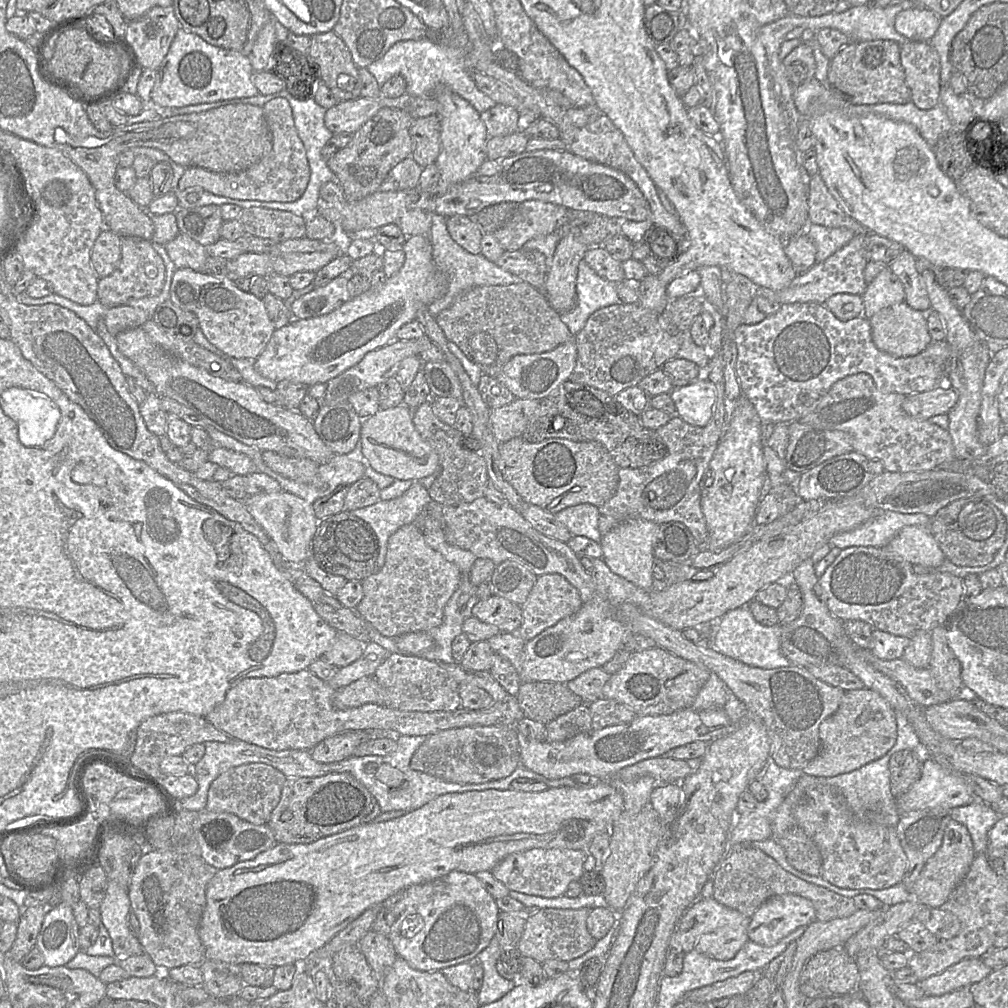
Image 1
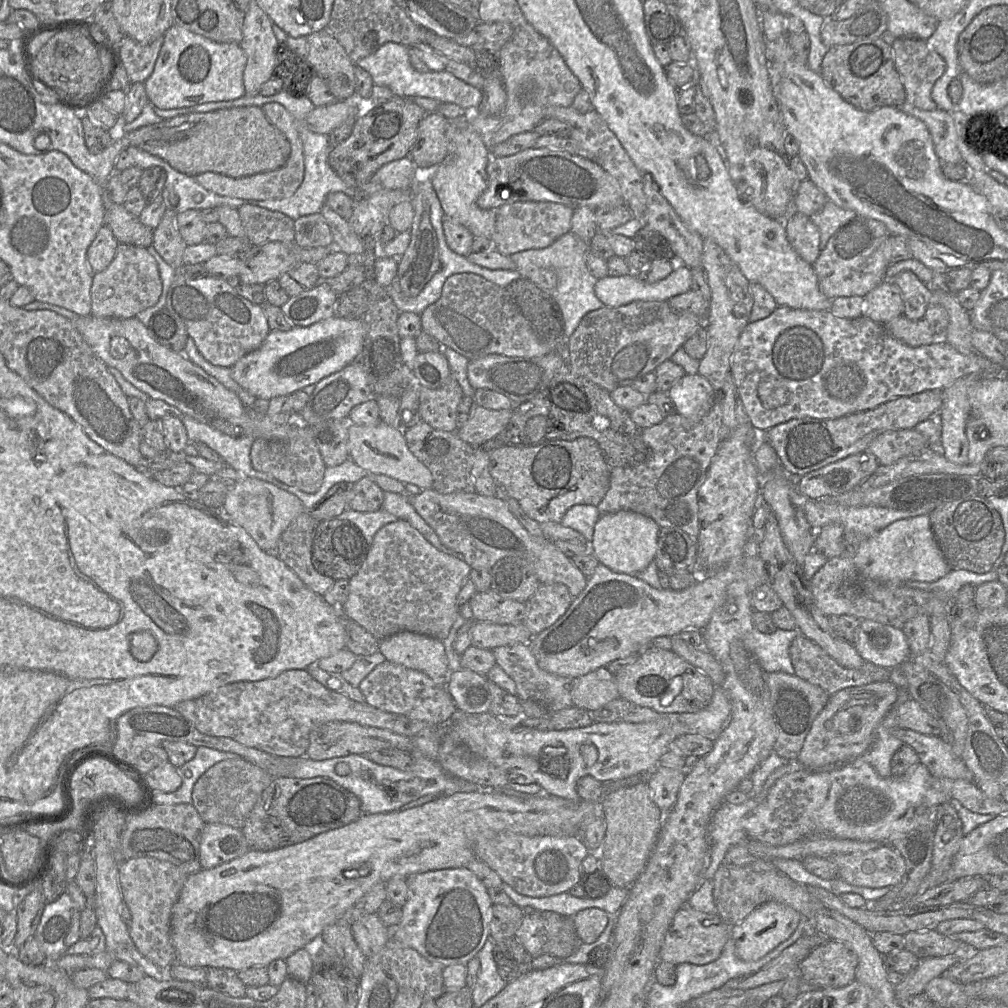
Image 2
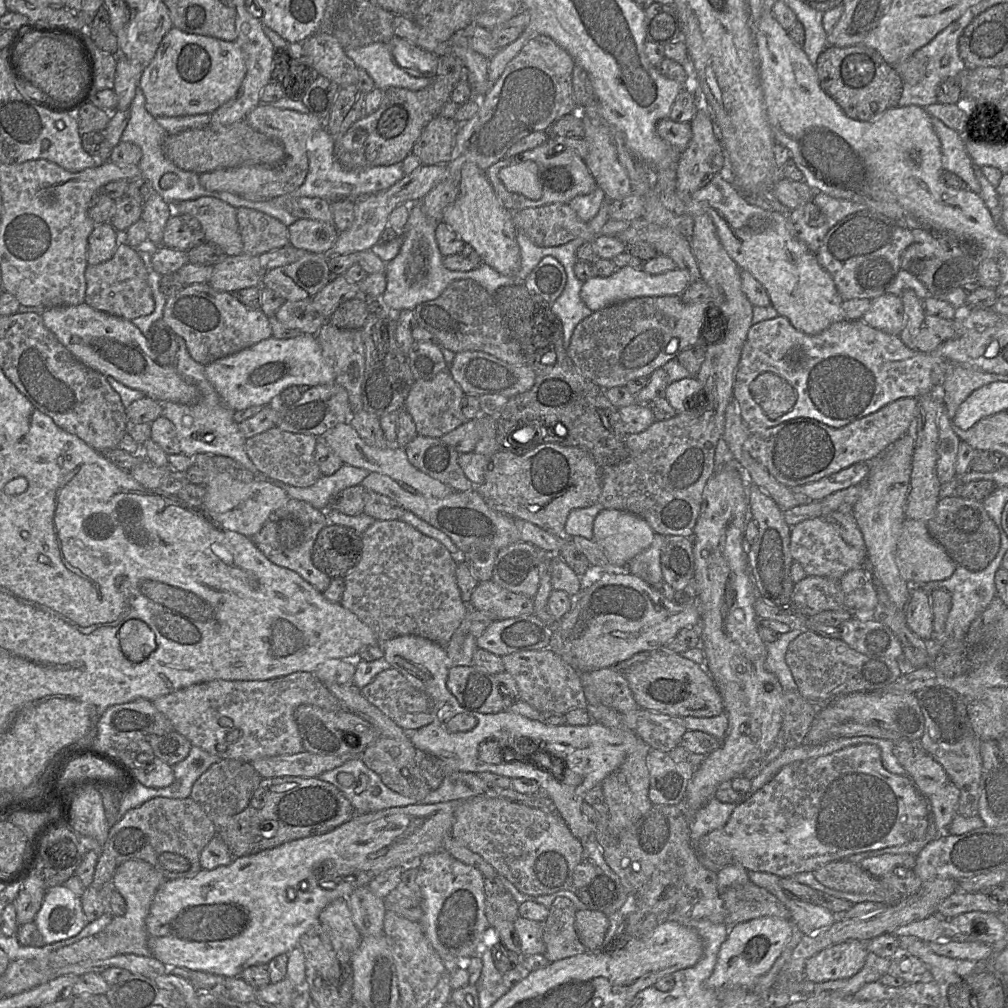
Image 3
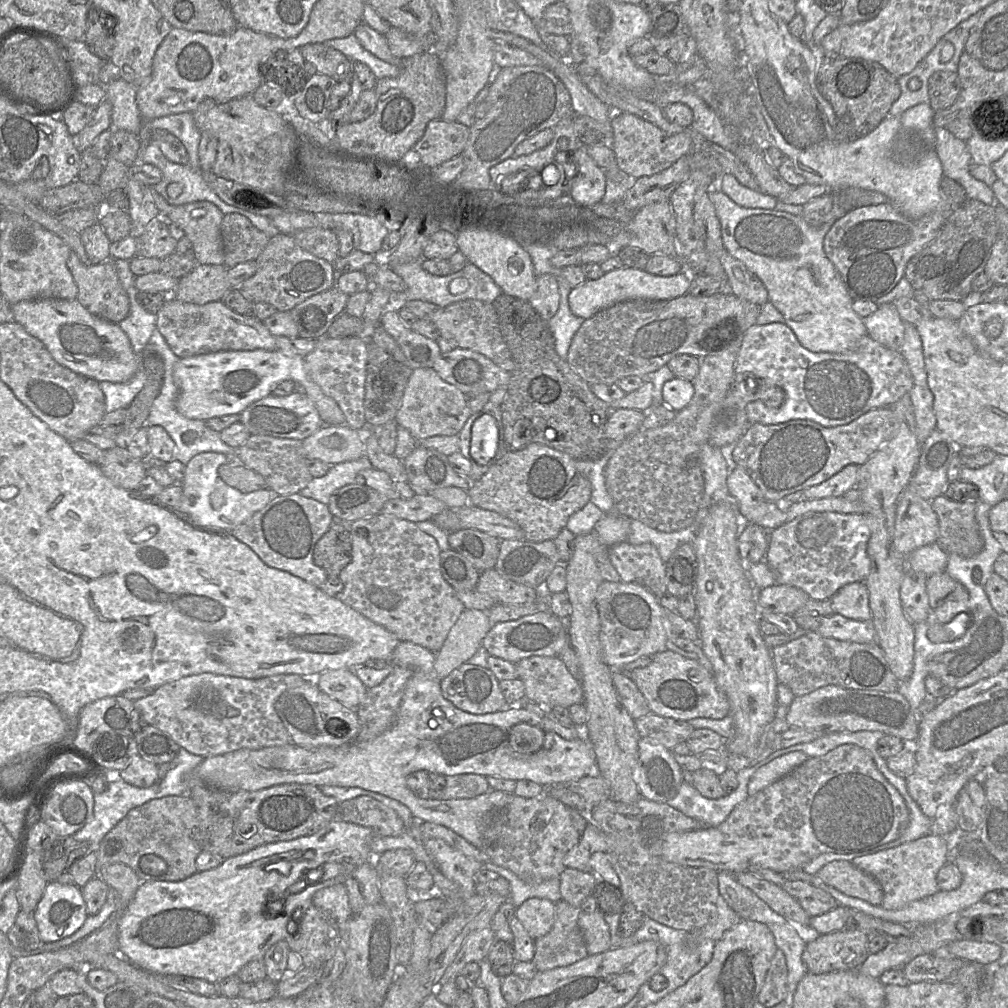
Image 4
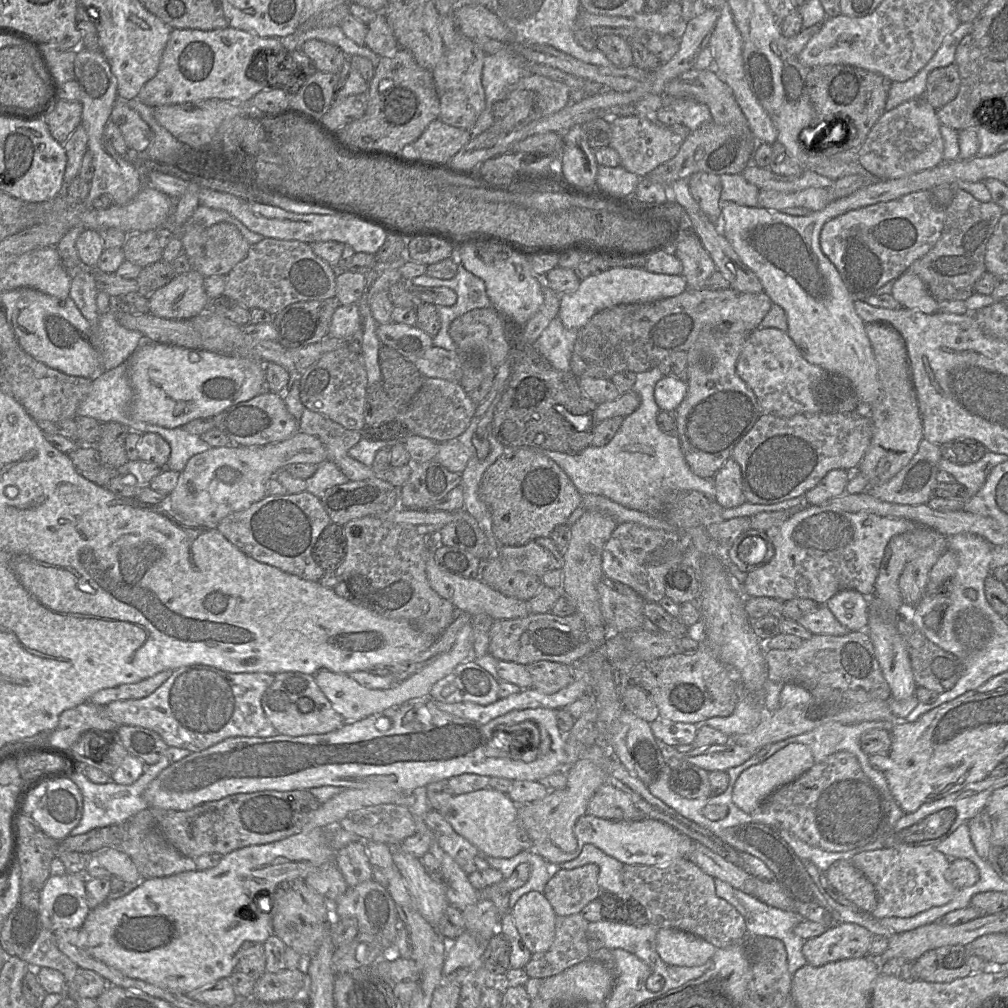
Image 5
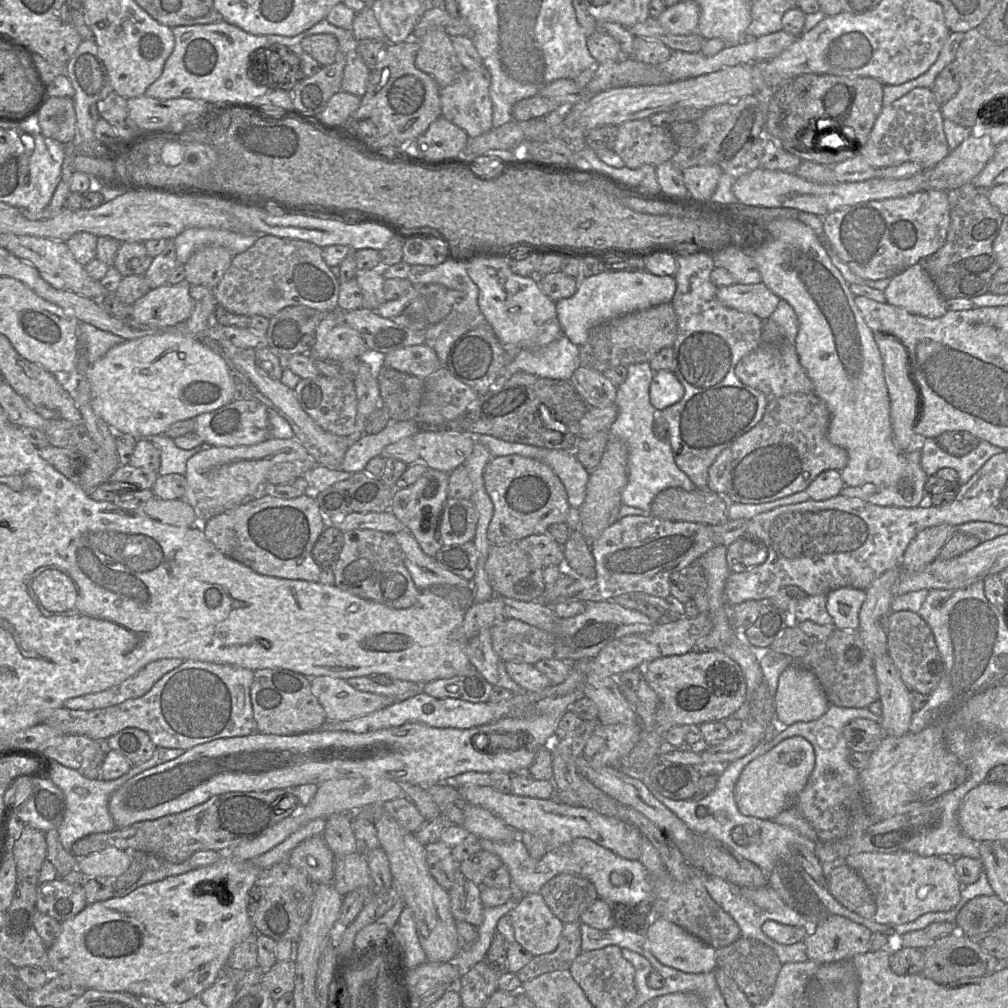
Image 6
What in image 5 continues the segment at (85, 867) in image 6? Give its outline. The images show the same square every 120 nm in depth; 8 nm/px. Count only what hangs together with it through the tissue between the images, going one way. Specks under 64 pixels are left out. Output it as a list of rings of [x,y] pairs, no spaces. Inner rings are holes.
[[[105,848],[93,855],[93,862],[124,882],[138,883],[141,877],[131,858],[116,848]]]

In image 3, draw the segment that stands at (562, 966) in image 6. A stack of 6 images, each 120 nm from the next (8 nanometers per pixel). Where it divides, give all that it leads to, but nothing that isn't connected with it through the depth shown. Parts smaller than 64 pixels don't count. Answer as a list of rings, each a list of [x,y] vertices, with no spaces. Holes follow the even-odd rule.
[[[556,897],[549,914],[543,922],[544,956],[552,963],[583,954],[585,946],[580,942],[575,931],[577,909],[571,900]]]

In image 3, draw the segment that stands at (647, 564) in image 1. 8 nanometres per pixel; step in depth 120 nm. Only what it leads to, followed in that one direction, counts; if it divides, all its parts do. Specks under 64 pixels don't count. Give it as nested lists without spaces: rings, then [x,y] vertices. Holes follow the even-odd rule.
[[[603,509],[594,520],[593,539],[613,570],[627,569],[629,561],[651,545],[654,535],[646,520],[627,511]]]

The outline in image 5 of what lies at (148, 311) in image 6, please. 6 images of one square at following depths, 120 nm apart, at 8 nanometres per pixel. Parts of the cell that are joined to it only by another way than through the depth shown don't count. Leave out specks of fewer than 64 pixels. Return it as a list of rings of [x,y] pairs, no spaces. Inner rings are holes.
[[[194,269],[176,275],[148,296],[149,313],[165,319],[191,319],[211,302],[204,289],[205,277]]]

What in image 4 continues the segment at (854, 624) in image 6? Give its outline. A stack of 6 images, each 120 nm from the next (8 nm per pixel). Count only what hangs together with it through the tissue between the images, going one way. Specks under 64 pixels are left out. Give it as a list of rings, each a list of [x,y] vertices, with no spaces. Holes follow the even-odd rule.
[[[865,582],[846,584],[830,598],[830,602],[834,613],[852,620],[871,620],[869,592]]]

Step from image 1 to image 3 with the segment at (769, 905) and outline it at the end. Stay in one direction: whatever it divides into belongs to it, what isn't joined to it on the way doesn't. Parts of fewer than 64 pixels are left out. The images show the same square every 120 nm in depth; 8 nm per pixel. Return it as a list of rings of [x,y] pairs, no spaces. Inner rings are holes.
[[[773,916],[755,918],[730,927],[727,939],[719,949],[713,972],[706,982],[707,986],[713,989],[752,989],[757,979],[773,966],[791,936],[792,922]]]

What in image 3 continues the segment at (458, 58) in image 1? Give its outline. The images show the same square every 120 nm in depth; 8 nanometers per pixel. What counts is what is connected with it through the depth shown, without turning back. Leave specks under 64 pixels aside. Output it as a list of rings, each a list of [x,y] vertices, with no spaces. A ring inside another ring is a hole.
[[[376,42],[363,47],[344,48],[355,65],[363,68],[381,90],[389,87],[413,91],[427,87],[431,77],[416,77],[401,68],[394,60],[388,43]]]

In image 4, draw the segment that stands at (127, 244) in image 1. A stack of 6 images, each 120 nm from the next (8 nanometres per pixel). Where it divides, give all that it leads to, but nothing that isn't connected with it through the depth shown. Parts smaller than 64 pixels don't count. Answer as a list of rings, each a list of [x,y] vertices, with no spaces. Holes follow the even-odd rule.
[[[71,251],[66,264],[78,287],[76,299],[85,309],[112,323],[119,323],[127,317],[130,311],[130,299],[119,281],[112,259],[99,264],[85,265],[77,254]]]

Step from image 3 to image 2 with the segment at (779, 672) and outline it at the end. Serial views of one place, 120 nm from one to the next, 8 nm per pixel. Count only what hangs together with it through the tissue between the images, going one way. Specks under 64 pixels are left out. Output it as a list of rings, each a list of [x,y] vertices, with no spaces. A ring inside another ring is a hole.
[[[754,627],[745,637],[744,643],[755,655],[763,671],[794,674],[789,647],[799,634],[797,629],[777,629],[772,634],[764,634]]]

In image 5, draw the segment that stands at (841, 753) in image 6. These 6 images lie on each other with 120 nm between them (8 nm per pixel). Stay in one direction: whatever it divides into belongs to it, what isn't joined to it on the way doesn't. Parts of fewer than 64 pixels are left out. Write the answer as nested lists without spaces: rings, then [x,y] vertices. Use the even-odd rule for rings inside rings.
[[[865,721],[858,724],[846,725],[838,722],[831,722],[821,725],[814,730],[789,737],[784,740],[787,745],[801,743],[808,746],[813,754],[814,763],[824,761],[830,755],[847,751],[853,754],[865,775],[871,782],[880,788],[884,796],[890,791],[883,772],[875,770],[869,763],[869,755],[864,753],[860,747],[861,736],[871,729],[883,729],[891,731],[894,721]]]

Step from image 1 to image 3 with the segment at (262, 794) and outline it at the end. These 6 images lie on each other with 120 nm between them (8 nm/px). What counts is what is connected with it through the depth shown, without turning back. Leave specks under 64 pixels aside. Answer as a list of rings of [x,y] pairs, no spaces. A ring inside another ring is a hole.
[[[221,760],[210,766],[193,784],[190,797],[211,817],[228,817],[242,812],[263,778],[250,763]]]

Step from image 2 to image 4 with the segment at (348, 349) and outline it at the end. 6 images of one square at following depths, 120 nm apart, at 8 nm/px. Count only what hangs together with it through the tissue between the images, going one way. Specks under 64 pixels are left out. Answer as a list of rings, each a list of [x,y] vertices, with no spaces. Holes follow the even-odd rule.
[[[279,350],[218,351],[180,358],[174,366],[173,377],[178,388],[176,408],[189,419],[206,421],[218,416],[240,414],[253,402],[270,395],[278,383],[291,380],[302,386],[324,424],[345,425],[340,407],[310,378],[301,356],[286,356]]]

